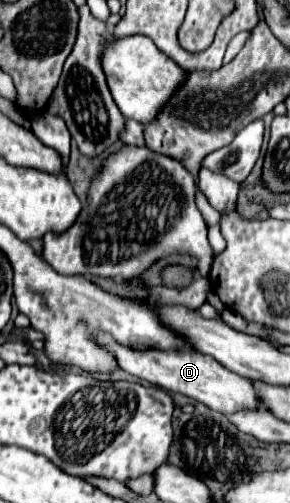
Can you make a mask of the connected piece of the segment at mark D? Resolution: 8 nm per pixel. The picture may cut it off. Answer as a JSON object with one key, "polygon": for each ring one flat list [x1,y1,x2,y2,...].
{"polygon":[[95,332,95,340,99,344,105,344,113,354,117,354,121,370,147,380,149,384,161,386,169,392,185,394,211,410,217,410,221,414,237,414,241,410,261,410,265,408,253,382,249,378,243,378,239,374,233,374,231,370,225,370,215,358,209,358,201,352,173,352,173,350,145,350,145,352,135,352,123,346,117,346,109,334]]}

